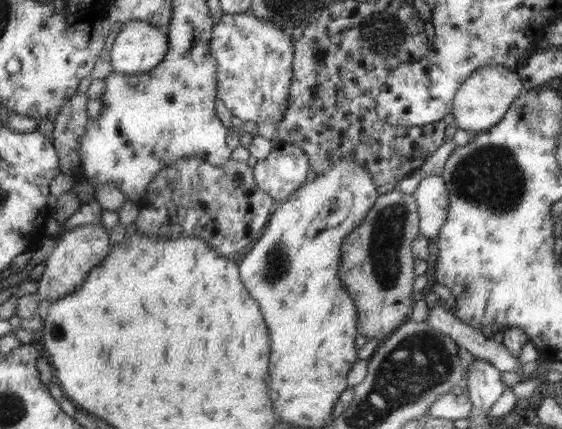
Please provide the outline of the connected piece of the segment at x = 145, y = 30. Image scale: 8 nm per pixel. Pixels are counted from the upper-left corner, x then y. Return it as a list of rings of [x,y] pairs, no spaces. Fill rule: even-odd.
[[[138,20],[127,22],[110,49],[113,72],[145,74],[162,63],[168,52],[169,37],[160,27]]]

